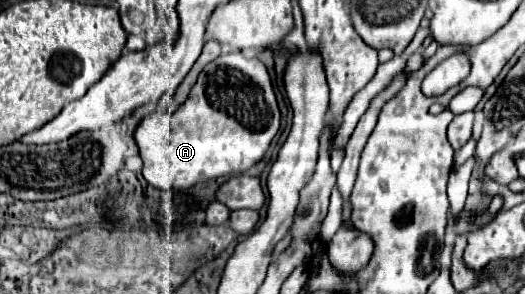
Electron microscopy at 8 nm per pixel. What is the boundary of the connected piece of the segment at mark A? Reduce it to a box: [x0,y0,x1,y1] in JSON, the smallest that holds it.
[133,53,279,193]

